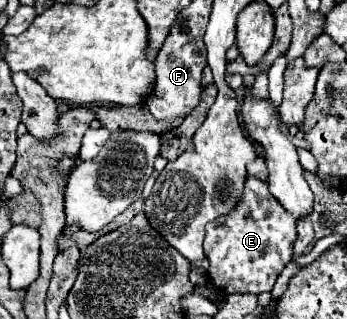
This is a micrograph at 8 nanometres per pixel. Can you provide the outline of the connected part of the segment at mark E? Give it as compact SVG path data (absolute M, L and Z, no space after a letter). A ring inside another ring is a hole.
M248 175L248 181L244 185L244 197L238 203L238 207L230 215L222 215L206 225L206 239L204 239L204 253L210 259L208 277L212 283L226 293L264 293L272 291L278 275L286 267L286 263L292 259L292 245L296 239L296 221L290 221L290 213L274 201L274 195L268 191L268 185L264 181L258 181L256 177Z

